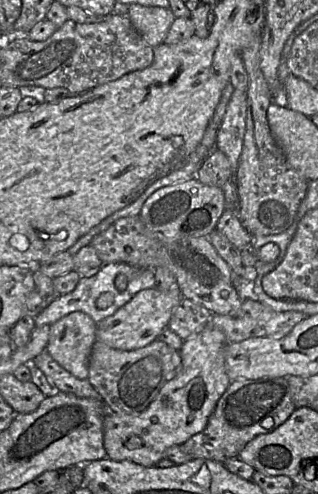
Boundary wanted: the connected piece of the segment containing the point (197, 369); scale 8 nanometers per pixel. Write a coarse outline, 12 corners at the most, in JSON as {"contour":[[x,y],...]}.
{"contour":[[211,322],[141,413],[107,412],[107,458],[153,467],[203,431],[230,384]]}

